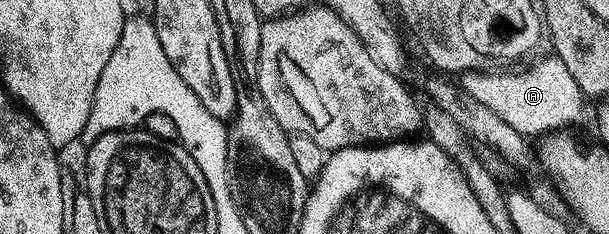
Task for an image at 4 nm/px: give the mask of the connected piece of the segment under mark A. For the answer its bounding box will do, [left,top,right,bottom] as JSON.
[462,54,586,138]

